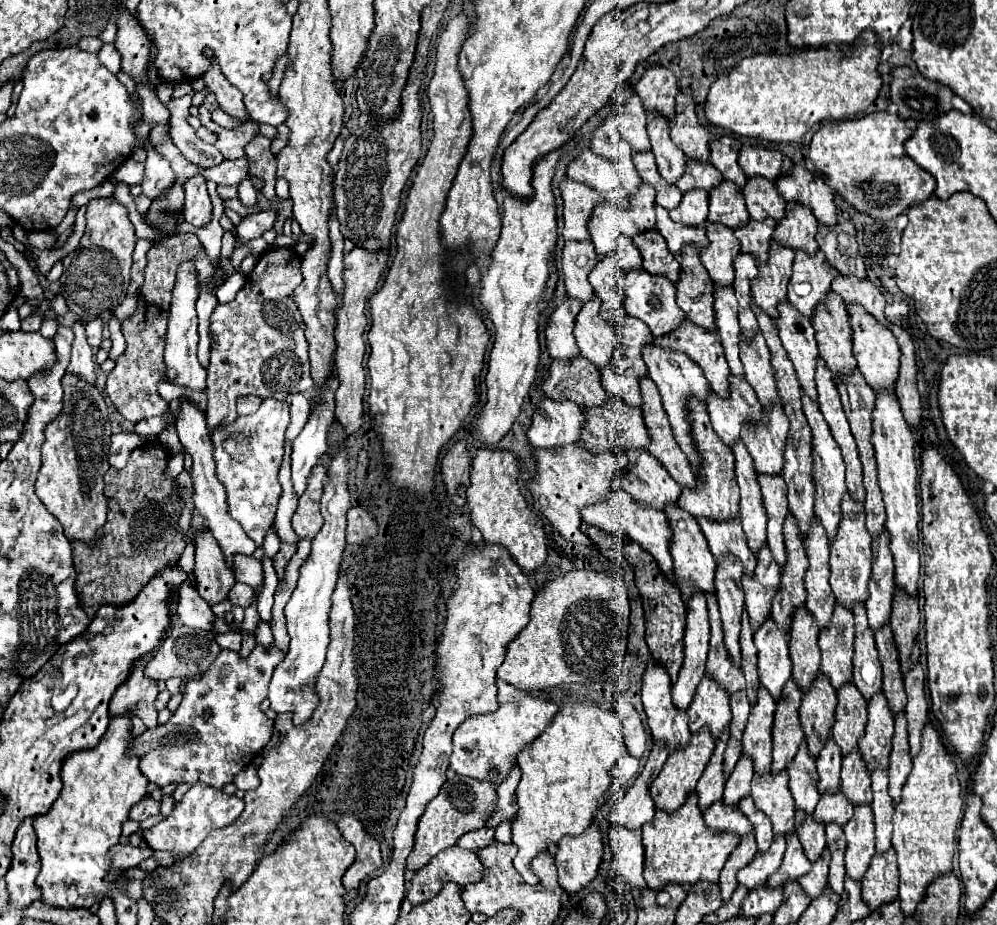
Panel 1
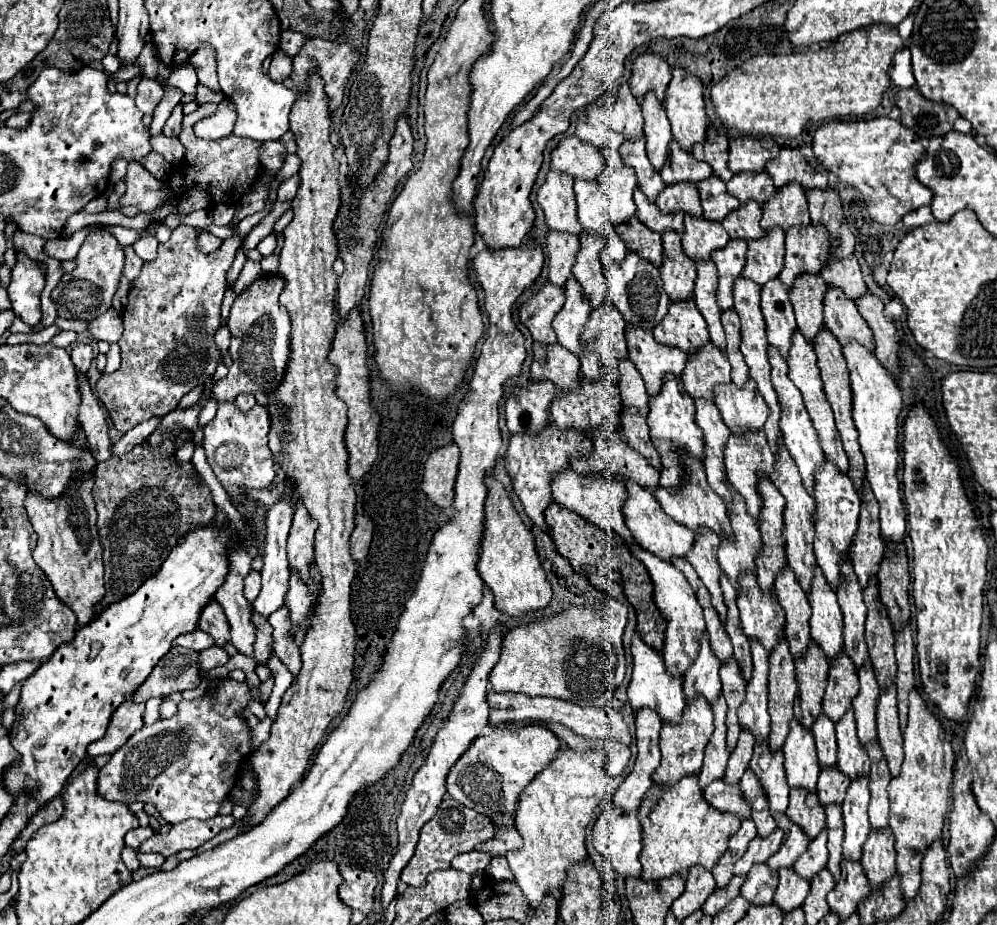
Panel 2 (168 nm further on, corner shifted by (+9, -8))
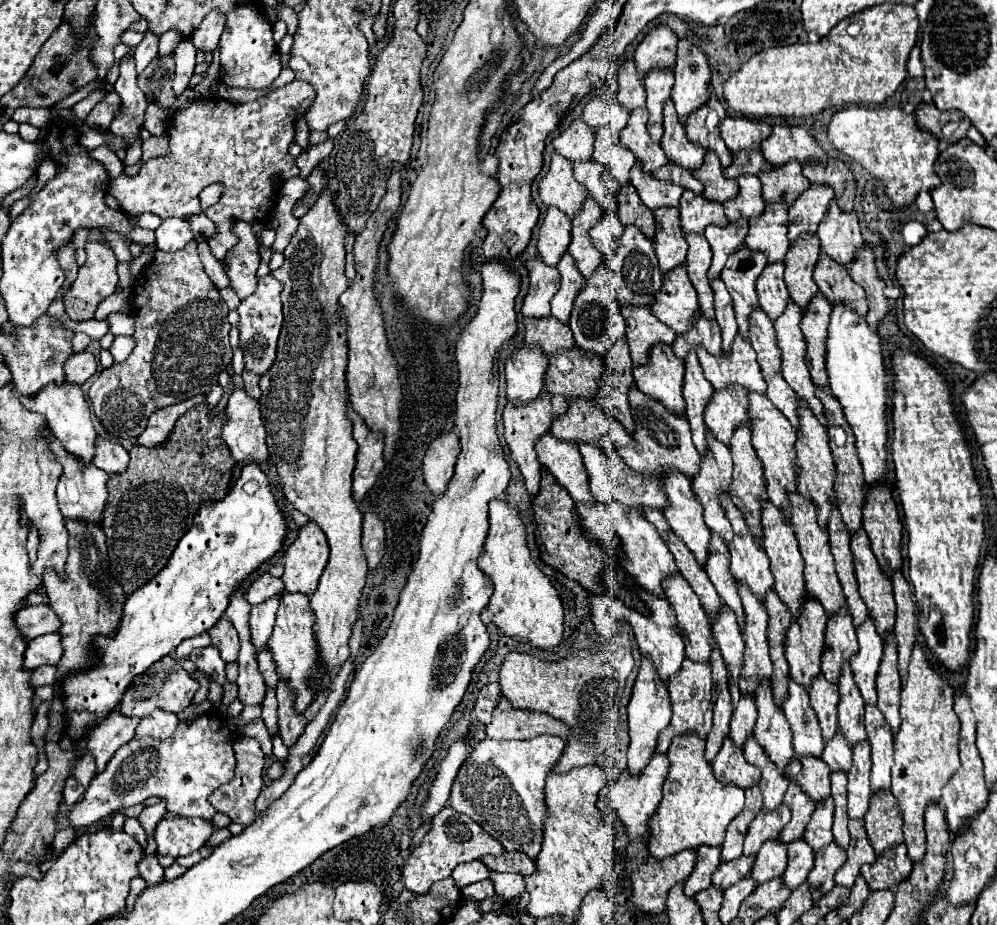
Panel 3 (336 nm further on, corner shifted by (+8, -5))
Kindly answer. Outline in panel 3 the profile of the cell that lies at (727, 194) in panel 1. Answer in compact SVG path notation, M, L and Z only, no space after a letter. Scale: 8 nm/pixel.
M713 152L705 154L703 166L699 170L695 170L693 176L705 186L703 196L707 200L711 200L711 202L723 204L723 202L727 202L727 200L737 196L737 182L735 180L727 180L723 176L719 158Z

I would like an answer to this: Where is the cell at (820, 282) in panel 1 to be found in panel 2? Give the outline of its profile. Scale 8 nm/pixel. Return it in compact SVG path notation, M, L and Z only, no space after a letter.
M824 225L788 227L786 229L786 255L780 271L782 283L792 287L794 279L802 273L820 273L826 263L826 251L830 249L830 235Z

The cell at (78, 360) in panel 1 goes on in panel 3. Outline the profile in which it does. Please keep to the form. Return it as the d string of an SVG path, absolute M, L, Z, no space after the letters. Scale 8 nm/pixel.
M97 436L95 438L95 460L93 464L101 470L105 470L107 474L117 474L117 472L123 472L127 468L127 462L129 462L129 456L127 456L127 450L115 442L115 440L109 440L109 438L101 438Z

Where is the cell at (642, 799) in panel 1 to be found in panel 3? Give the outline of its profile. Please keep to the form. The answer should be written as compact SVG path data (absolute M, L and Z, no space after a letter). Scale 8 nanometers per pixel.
M643 658L635 686L633 686L632 697L627 706L627 714L629 714L629 766L627 770L631 772L631 776L637 776L639 772L643 772L643 768L647 768L653 752L655 752L655 744L657 744L657 734L669 724L671 720L671 704L669 704L669 692L667 686L657 678L657 672L653 668L653 664L649 660Z

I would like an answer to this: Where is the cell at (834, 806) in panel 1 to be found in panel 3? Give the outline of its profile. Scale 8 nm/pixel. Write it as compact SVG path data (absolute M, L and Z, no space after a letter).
M841 732L825 744L821 760L831 768L831 772L849 772L851 770L851 746L845 742Z

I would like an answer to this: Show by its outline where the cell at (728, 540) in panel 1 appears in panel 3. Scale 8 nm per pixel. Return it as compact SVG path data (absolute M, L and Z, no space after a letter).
M633 388L629 392L629 402L631 402L633 418L637 424L637 430L633 436L635 444L617 448L619 456L627 462L627 466L643 476L653 476L659 480L659 484L663 484L663 476L659 476L659 468L663 468L663 464L671 464L671 468L679 468L679 472L683 472L683 476L693 480L695 472L699 472L699 468L701 468L699 466L701 456L691 442L691 430L689 430L687 420L667 412L657 400L645 396L637 388Z

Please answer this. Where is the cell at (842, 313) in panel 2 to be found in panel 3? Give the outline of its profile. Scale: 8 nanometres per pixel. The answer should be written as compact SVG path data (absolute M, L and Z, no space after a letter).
M821 254L813 278L819 286L819 292L827 296L831 306L849 304L849 308L855 308L855 312L859 312L859 316L867 314L865 292L851 280L849 270L845 266L839 266L835 260Z

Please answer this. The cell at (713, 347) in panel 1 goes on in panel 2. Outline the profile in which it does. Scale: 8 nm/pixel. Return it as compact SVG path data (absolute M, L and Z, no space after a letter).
M694 299L670 303L666 317L652 329L652 333L658 343L680 347L688 355L696 353L700 345L710 341L706 321L702 319Z

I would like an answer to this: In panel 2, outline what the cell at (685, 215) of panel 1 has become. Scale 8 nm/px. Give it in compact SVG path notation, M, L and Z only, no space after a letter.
M672 183L662 189L662 193L656 199L658 207L662 213L674 213L674 211L684 211L692 215L702 215L702 205L700 205L700 195L694 183Z

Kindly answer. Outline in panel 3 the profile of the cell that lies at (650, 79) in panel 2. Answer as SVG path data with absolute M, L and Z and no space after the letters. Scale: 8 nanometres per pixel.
M667 26L653 28L637 46L633 62L641 76L653 68L673 68L677 36Z

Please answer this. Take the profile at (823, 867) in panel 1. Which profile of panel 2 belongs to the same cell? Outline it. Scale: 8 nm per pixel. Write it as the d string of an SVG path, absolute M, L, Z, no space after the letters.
M826 829L820 831L820 835L816 839L810 841L810 847L806 849L804 855L800 855L794 863L794 869L798 871L798 875L802 875L804 879L812 879L816 875L816 871L820 871L828 861L828 849L826 849Z

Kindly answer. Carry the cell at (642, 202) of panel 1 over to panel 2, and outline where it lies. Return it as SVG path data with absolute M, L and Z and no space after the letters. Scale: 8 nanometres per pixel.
M622 165L622 167L606 167L600 175L600 185L604 193L608 195L608 217L614 225L622 223L630 215L636 213L636 203L632 199L634 187L636 187L636 175L634 169Z

